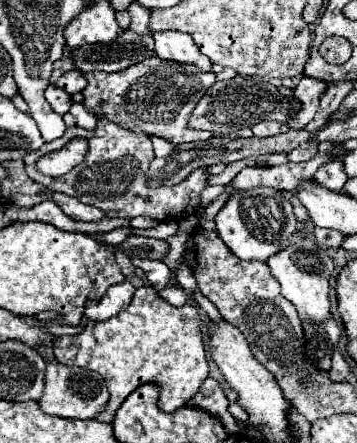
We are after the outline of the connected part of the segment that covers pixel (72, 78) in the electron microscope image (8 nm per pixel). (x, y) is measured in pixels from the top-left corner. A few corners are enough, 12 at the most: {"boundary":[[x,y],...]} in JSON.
{"boundary":[[69,70],[57,86],[69,94],[83,92],[87,86],[79,70]]}

